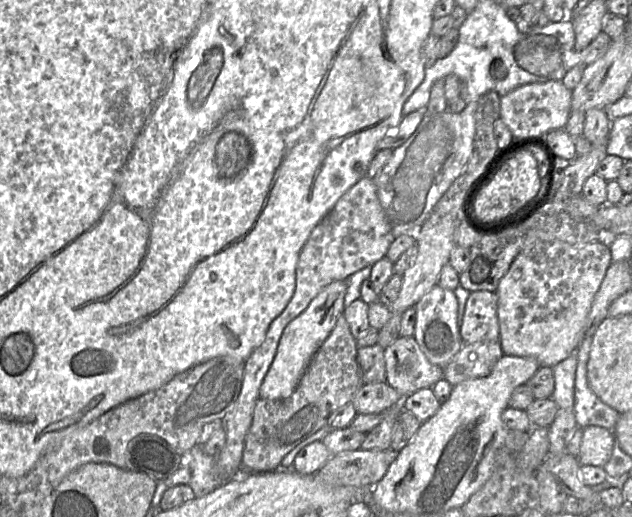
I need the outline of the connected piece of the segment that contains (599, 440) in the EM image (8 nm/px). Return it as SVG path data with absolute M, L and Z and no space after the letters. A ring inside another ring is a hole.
M601 426L583 428L583 437L578 454L580 465L603 467L610 459L615 443L613 431Z

